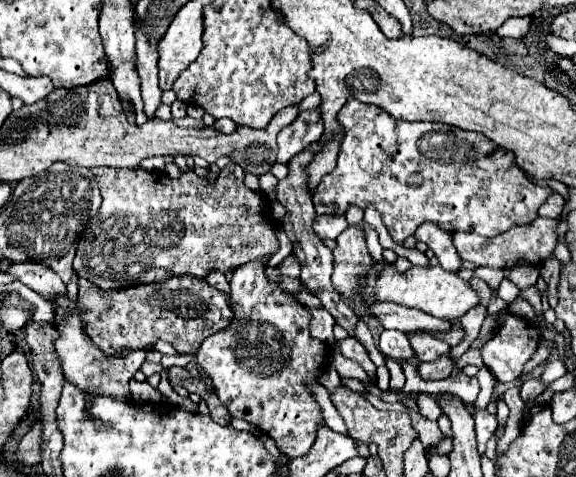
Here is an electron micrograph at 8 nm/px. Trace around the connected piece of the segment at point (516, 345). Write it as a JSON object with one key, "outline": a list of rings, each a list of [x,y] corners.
{"outline":[[[507,313],[505,319],[503,319],[503,323],[495,329],[493,339],[481,349],[483,363],[487,365],[487,369],[495,375],[499,382],[509,382],[523,373],[525,363],[527,363],[527,361],[533,357],[533,353],[537,351],[539,341],[541,341],[541,335],[539,335],[539,329],[537,329],[535,323],[531,323],[531,321],[527,321],[527,319],[519,317],[519,315]]]}

